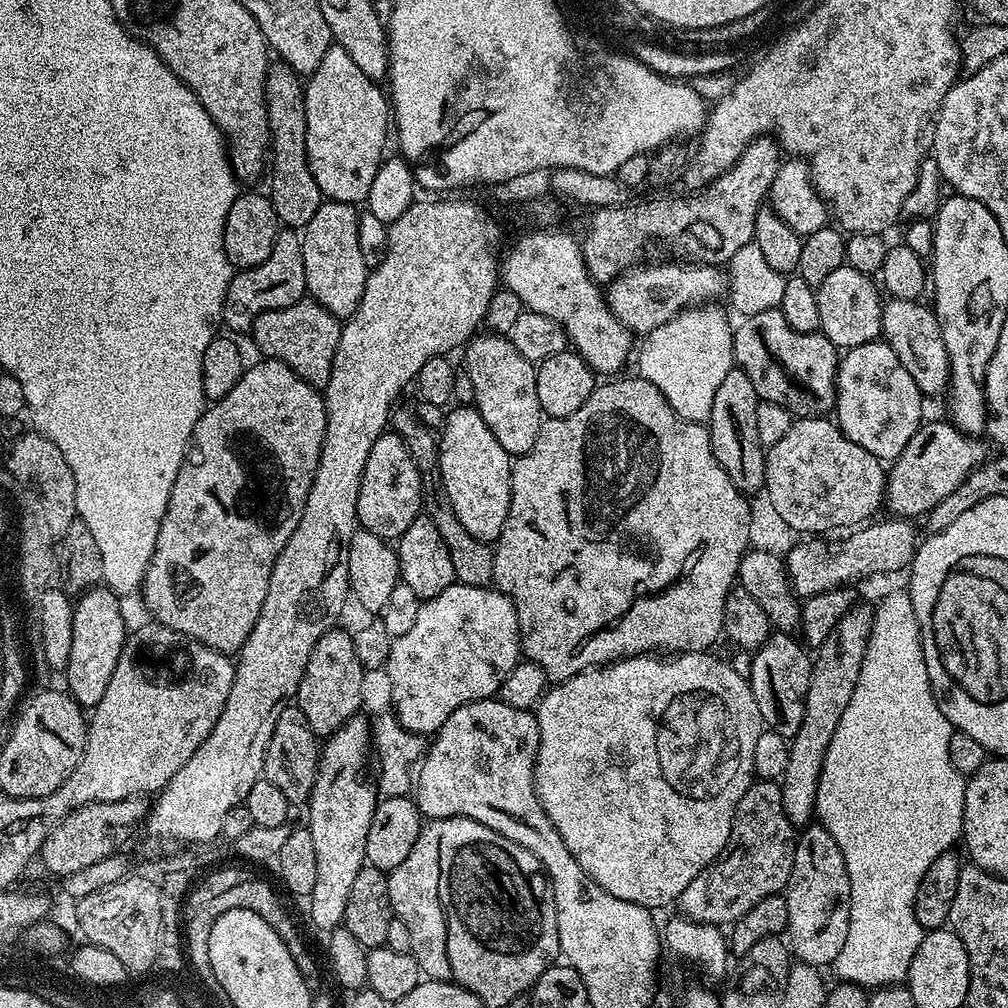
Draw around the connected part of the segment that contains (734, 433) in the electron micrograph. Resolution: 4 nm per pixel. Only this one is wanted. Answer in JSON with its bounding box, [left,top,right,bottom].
[706,366,766,494]

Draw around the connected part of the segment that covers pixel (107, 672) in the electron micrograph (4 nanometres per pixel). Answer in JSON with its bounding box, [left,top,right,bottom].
[66,586,126,710]

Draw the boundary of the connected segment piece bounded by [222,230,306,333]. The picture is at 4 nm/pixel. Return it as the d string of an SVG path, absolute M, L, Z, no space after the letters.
M281 230L274 238L274 250L266 262L258 266L237 271L232 277L224 299L223 323L233 328L231 331L247 333L258 318L258 314L290 306L305 299L306 266L302 258L302 236L296 230Z

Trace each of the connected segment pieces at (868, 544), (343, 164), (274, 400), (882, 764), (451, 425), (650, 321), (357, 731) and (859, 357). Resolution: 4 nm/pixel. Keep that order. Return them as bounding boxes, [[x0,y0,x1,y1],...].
[[786,518,918,598],[304,46,390,205],[142,358,326,654],[815,591,966,990],[438,406,514,542],[607,263,729,333],[306,714,378,930],[834,340,923,461]]

